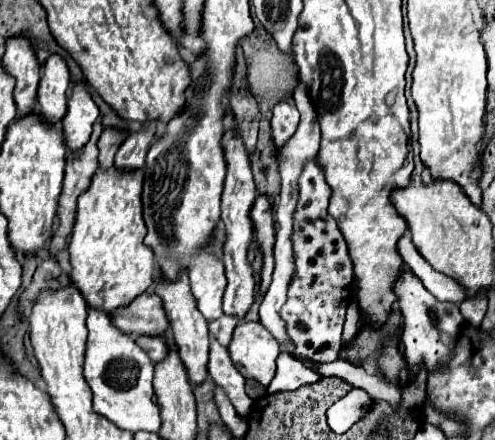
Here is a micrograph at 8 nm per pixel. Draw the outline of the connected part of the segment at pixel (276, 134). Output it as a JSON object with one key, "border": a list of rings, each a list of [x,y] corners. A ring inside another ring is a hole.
{"border":[[[292,101],[278,103],[272,111],[272,139],[278,149],[284,147],[284,143],[294,135],[298,127],[298,109]]]}

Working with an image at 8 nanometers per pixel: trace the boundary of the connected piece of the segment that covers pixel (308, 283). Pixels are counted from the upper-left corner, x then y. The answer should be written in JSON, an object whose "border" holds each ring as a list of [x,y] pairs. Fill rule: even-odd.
{"border":[[[306,163],[302,179],[298,179],[298,203],[294,209],[294,279],[290,279],[290,291],[282,305],[282,319],[286,323],[288,341],[280,347],[284,353],[296,359],[308,359],[316,365],[332,363],[342,349],[342,325],[346,307],[350,303],[352,261],[346,241],[338,231],[334,217],[328,213],[332,189],[324,181],[324,171],[314,163]],[[298,261],[306,261],[298,269]]]}

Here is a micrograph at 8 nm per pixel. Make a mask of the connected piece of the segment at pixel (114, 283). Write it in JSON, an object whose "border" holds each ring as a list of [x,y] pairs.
{"border":[[[110,167],[108,171],[98,169],[96,175],[92,177],[90,189],[82,193],[78,199],[76,223],[68,243],[70,269],[66,277],[82,293],[90,309],[98,309],[108,315],[112,315],[118,307],[128,305],[132,299],[142,295],[154,283],[156,275],[154,253],[150,247],[144,245],[146,225],[142,219],[142,199],[140,199],[142,181],[144,181],[142,171],[116,171],[116,167]]]}

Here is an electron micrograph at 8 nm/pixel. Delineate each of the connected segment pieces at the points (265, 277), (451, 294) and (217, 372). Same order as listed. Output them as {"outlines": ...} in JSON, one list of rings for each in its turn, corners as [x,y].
{"outlines":[[[[266,195],[256,197],[250,217],[254,221],[254,231],[256,231],[256,239],[260,243],[262,255],[264,255],[264,267],[262,267],[262,287],[260,291],[264,293],[272,281],[272,269],[274,269],[274,257],[272,257],[272,247],[274,247],[274,211],[272,211],[272,203]]],[[[406,233],[400,243],[398,243],[398,251],[404,259],[404,263],[410,267],[410,271],[422,281],[422,285],[426,285],[426,289],[440,301],[452,301],[452,303],[462,303],[466,299],[466,291],[464,287],[460,287],[454,279],[438,273],[432,269],[432,265],[428,265],[428,261],[416,251],[410,233]]],[[[212,339],[212,343],[210,343],[210,373],[212,373],[212,379],[230,397],[236,413],[248,415],[248,411],[252,407],[252,399],[244,391],[246,379],[236,371],[228,349],[222,347],[216,339]]]]}

